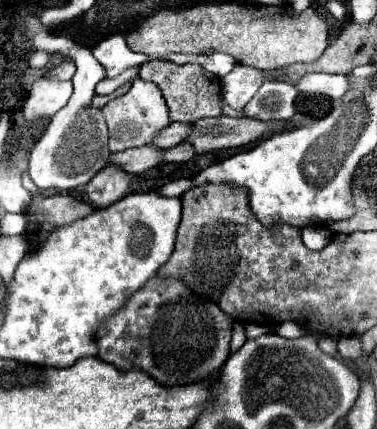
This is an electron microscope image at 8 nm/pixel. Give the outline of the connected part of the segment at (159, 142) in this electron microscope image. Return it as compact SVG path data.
M172 122L170 126L166 126L166 128L152 140L152 144L158 146L158 148L162 148L162 150L172 148L172 146L176 146L176 144L180 144L180 142L186 140L186 136L190 134L190 128L192 128L192 124L174 124L174 122Z

